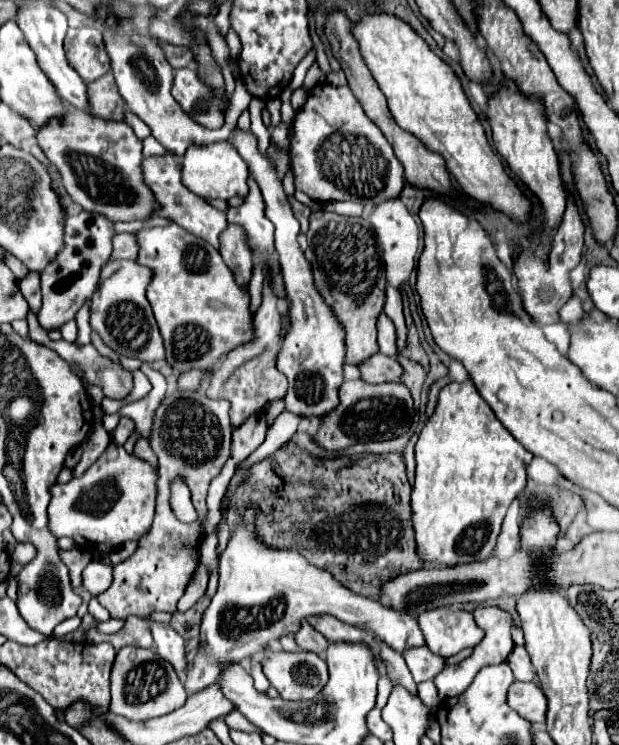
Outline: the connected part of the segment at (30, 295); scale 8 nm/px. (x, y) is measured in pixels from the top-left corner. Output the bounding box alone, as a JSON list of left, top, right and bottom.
[20,272,42,312]

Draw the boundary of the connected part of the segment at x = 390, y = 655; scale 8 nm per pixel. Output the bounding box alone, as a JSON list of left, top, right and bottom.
[374,636,418,696]

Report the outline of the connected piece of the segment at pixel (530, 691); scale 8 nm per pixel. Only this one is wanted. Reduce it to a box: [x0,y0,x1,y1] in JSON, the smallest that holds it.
[508,682,546,724]

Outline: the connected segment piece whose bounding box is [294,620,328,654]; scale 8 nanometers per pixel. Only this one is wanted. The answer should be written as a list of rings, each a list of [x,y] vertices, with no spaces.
[[[306,620],[300,624],[300,630],[294,634],[294,640],[300,650],[308,650],[308,652],[316,652],[316,654],[320,654],[328,646],[326,638],[320,632],[316,632]]]

